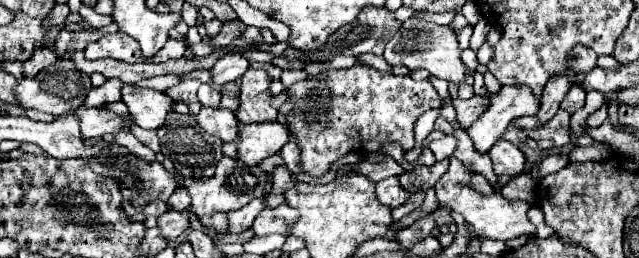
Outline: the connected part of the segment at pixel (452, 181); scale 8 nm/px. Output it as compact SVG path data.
M450 158L450 168L434 186L434 190L438 192L438 204L440 206L450 206L452 212L462 214L466 218L466 222L472 224L472 228L484 238L506 242L506 240L518 238L522 234L526 234L526 236L536 234L536 226L526 216L528 210L532 208L530 202L522 202L522 200L512 202L512 200L506 200L502 194L484 196L484 194L480 194L468 186L468 174L470 172L464 172L464 164L460 160Z

